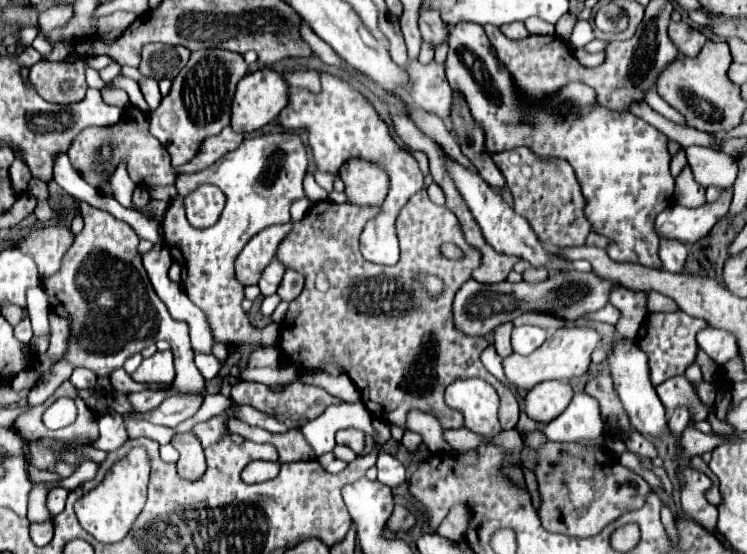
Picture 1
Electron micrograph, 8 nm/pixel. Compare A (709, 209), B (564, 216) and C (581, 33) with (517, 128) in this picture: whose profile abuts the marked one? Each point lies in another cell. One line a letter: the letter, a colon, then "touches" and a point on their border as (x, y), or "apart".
A: touches (656, 217)
B: touches (556, 159)
C: apart

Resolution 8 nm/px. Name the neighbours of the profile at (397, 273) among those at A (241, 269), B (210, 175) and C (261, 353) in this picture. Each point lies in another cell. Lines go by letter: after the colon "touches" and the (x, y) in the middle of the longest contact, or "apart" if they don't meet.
A: touches (281, 240)
B: touches (279, 334)
C: touches (280, 353)

